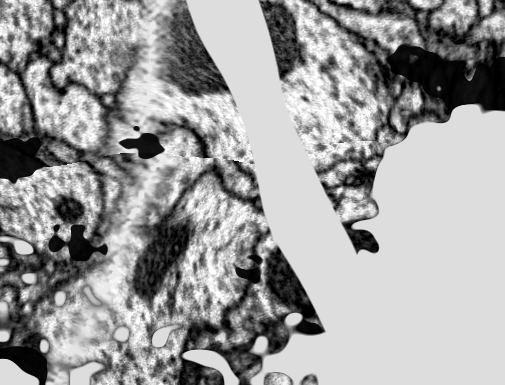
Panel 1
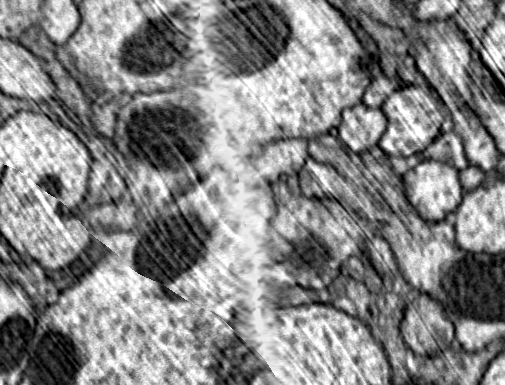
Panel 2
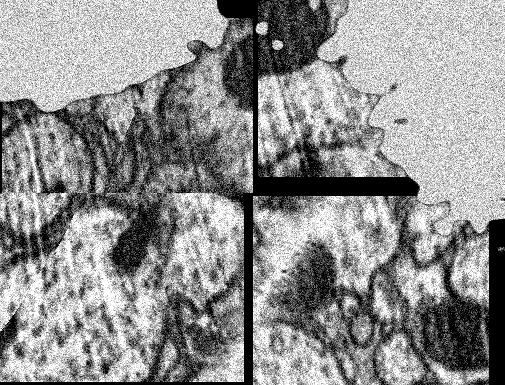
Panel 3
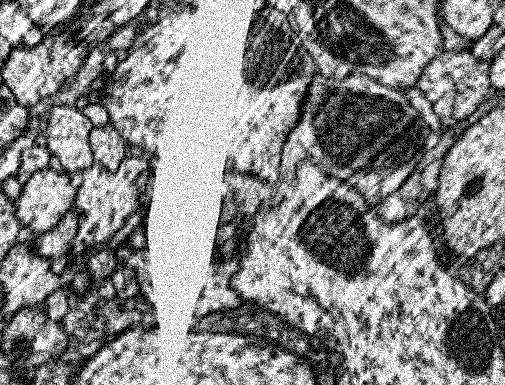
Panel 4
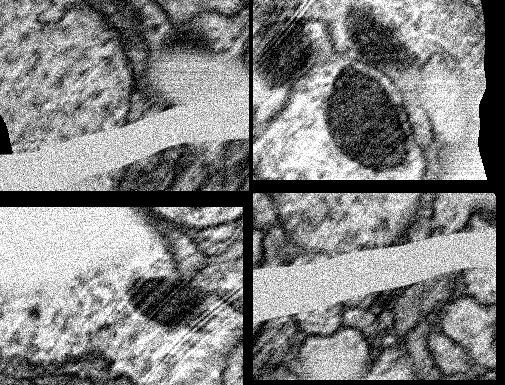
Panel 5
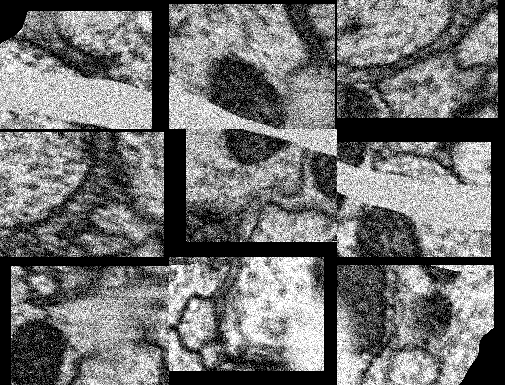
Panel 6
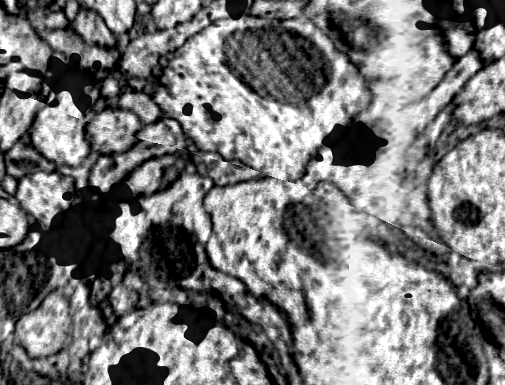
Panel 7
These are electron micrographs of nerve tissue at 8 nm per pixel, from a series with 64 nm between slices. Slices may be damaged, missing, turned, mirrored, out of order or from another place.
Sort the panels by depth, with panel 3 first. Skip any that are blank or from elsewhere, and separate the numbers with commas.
3, 1, 7, 5, 2, 4, 6

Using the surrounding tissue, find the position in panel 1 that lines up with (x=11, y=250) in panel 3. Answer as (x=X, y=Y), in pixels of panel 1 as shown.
(x=55, y=275)

